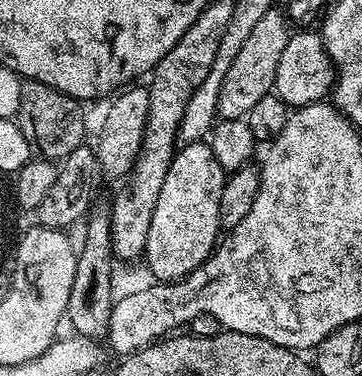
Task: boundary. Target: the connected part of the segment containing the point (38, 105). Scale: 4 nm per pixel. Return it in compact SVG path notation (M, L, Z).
M24 80L21 101L18 102L16 123L29 141L32 150L42 158L61 161L65 156L84 144L85 113L82 102L63 91L53 89L44 82Z

